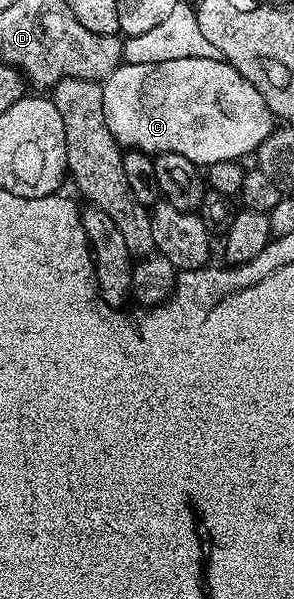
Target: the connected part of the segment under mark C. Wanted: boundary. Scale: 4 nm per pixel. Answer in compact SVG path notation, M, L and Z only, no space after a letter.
M221 57L120 64L102 82L102 95L104 120L119 147L140 150L151 156L169 154L186 158L199 168L211 168L220 161L242 160L245 154L253 155L276 126L274 115L268 104L264 104L264 96Z

